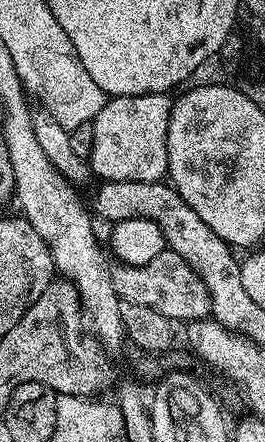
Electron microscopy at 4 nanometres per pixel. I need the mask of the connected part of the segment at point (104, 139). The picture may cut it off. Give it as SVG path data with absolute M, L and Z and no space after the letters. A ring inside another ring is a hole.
M134 95L109 99L113 107L105 103L100 115L93 120L93 153L91 171L102 175L105 181L127 181L128 179L160 180L168 172L167 125L171 99L164 95ZM121 107L121 115L117 115Z

